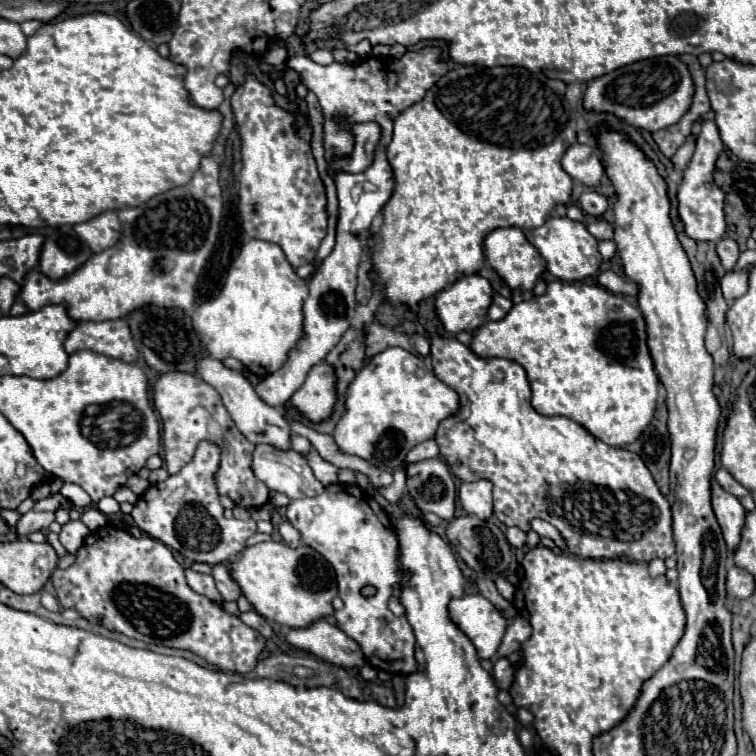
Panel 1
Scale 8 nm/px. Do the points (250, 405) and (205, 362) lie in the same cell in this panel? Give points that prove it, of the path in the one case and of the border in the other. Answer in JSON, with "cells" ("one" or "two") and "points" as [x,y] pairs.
{"cells":"one","points":[[245,405]]}

